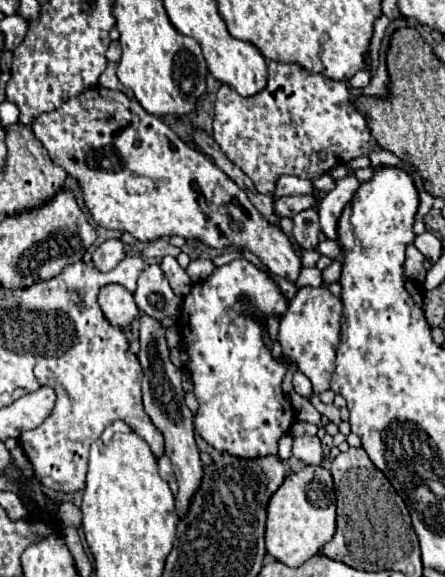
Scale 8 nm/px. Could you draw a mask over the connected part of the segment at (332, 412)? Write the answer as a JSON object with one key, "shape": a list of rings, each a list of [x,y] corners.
{"shape":[[[313,394],[310,398],[308,398],[308,400],[321,413],[321,415],[328,417],[331,422],[336,425],[341,423],[340,409],[334,404],[322,403],[316,394]]]}

